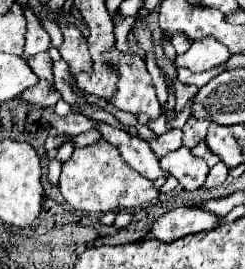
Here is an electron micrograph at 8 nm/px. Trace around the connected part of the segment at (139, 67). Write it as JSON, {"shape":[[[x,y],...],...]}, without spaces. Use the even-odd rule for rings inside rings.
{"shape":[[[113,49],[103,53],[103,59],[119,75],[113,97],[107,99],[107,103],[119,111],[129,111],[133,115],[147,113],[155,121],[161,115],[161,105],[157,101],[151,75],[145,67],[145,57]]]}

